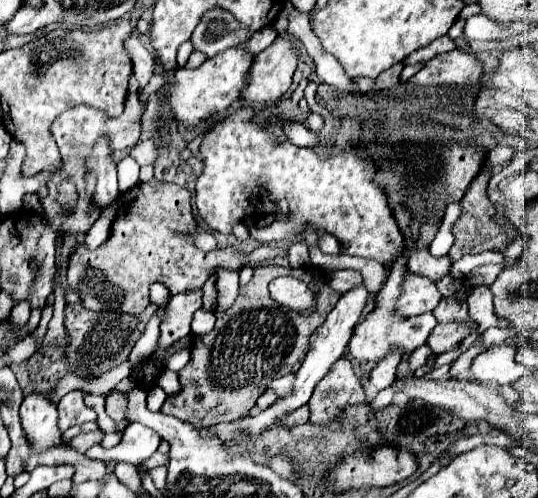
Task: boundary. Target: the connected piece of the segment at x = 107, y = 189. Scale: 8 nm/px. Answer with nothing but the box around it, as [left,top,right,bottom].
[85,135,119,207]

